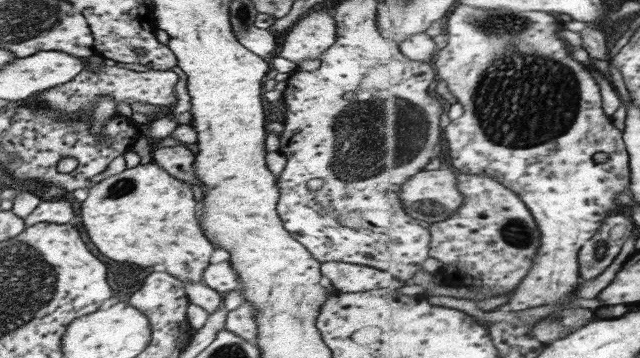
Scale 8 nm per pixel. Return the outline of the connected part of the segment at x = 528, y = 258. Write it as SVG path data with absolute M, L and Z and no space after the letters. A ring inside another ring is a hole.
M456 168L451 170L456 174L461 193L465 195L465 202L453 215L449 215L449 218L439 220L428 227L432 236L431 255L445 265L457 265L461 277L471 277L475 281L473 287L477 287L479 281L479 289L487 287L489 291L497 289L495 295L509 295L529 274L531 267L535 266L537 250L541 249L541 229L528 204L499 180L486 175L461 173Z

